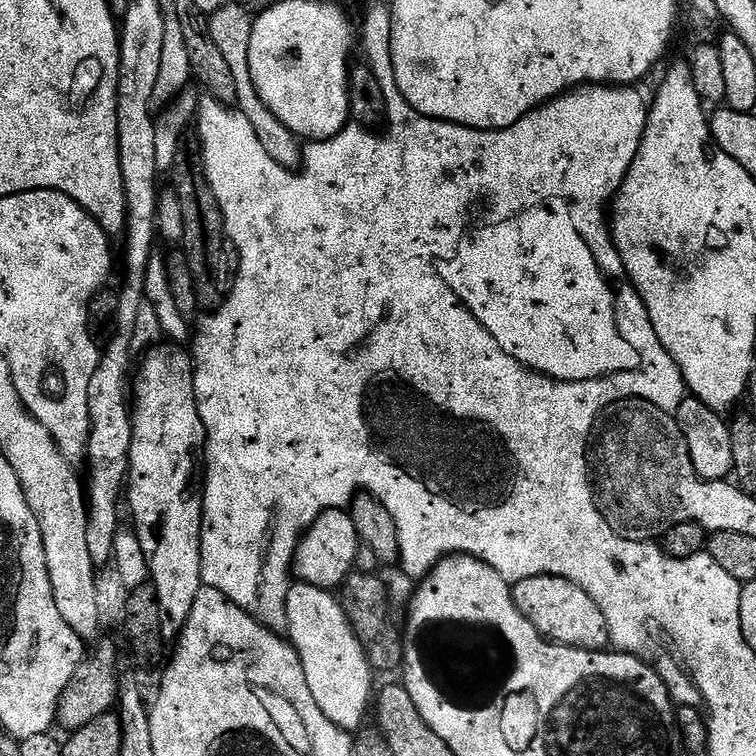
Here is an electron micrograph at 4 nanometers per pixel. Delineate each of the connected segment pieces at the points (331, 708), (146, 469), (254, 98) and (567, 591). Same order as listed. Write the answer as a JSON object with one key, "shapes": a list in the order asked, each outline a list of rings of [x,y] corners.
{"shapes":[[[[303,582],[293,583],[286,598],[286,636],[302,662],[302,670],[306,670],[306,686],[310,686],[314,702],[318,702],[318,710],[322,710],[322,714],[326,714],[334,726],[352,734],[363,722],[364,715],[370,712],[374,700],[374,669],[352,623],[348,621],[343,603],[332,596],[335,595],[327,588]]],[[[168,346],[172,348],[156,348],[144,361],[139,361],[138,371],[134,376],[134,407],[132,408],[132,445],[130,446],[130,458],[128,459],[128,478],[126,481],[126,508],[132,511],[131,523],[140,549],[144,555],[144,561],[148,567],[150,582],[156,588],[158,594],[158,606],[162,610],[162,638],[166,642],[175,642],[180,638],[180,632],[186,626],[190,618],[190,610],[194,610],[194,598],[198,598],[200,589],[204,587],[202,582],[202,526],[204,525],[204,473],[202,461],[206,456],[206,433],[204,423],[200,417],[201,401],[196,400],[196,383],[198,377],[194,371],[194,361],[183,347]]],[[[230,2],[222,10],[211,13],[209,17],[210,34],[214,43],[219,47],[225,61],[230,67],[232,77],[236,81],[237,109],[243,114],[258,137],[258,142],[274,162],[283,168],[297,169],[302,162],[302,146],[299,139],[279,119],[257,93],[253,76],[250,74],[249,52],[250,39],[253,34],[253,15],[236,2]]],[[[535,576],[512,584],[512,597],[528,617],[528,621],[547,639],[568,648],[582,648],[586,652],[602,652],[609,647],[608,623],[598,608],[598,602],[574,582],[557,576]]]]}

